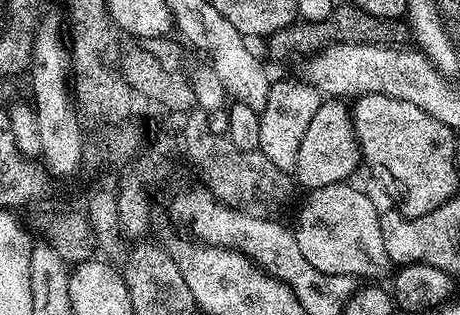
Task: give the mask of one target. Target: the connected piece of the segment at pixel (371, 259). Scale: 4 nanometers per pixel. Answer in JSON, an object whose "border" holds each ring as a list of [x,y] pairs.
{"border":[[[333,183],[313,188],[307,194],[294,224],[300,253],[322,273],[344,273],[366,281],[387,280],[394,264],[384,246],[381,212],[361,188],[351,185]]]}

